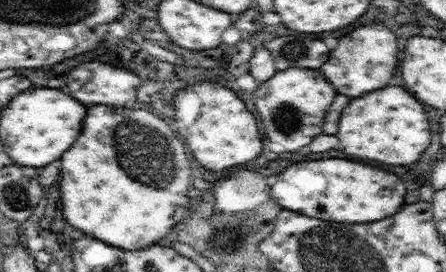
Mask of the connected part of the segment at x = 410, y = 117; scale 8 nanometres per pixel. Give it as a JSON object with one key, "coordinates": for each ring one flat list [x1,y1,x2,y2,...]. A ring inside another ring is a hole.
{"coordinates":[[386,86,354,98,342,112,338,134,342,148,350,156,384,164,410,164,420,158,430,142,430,124,416,98,400,86]]}

